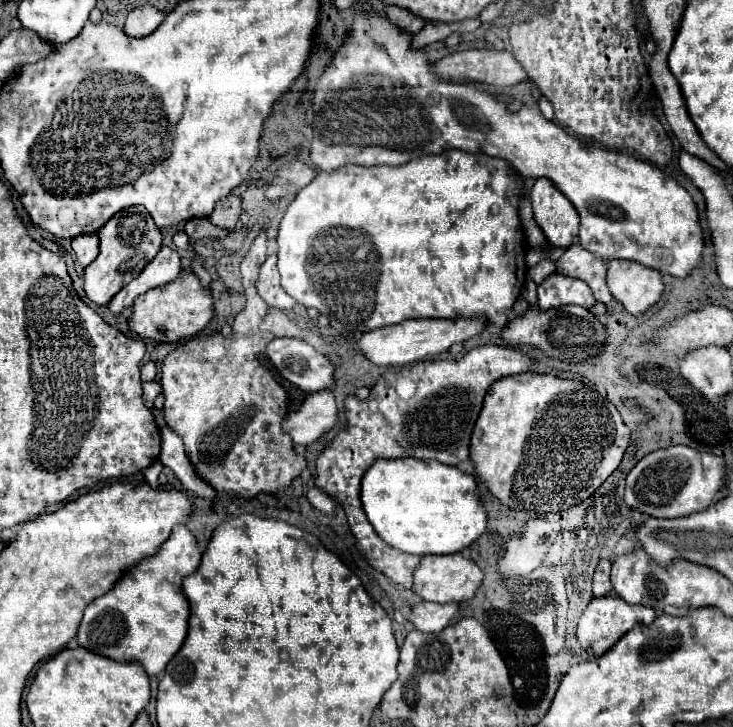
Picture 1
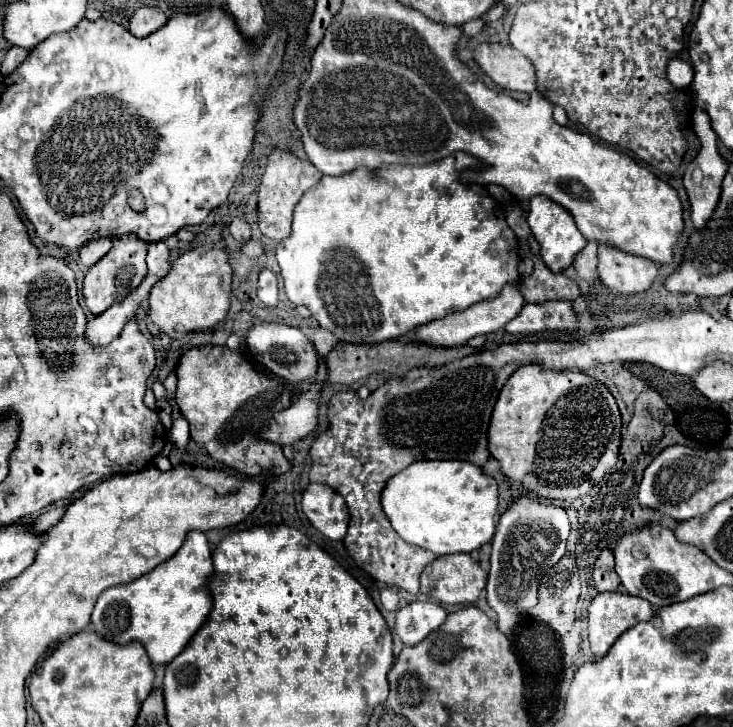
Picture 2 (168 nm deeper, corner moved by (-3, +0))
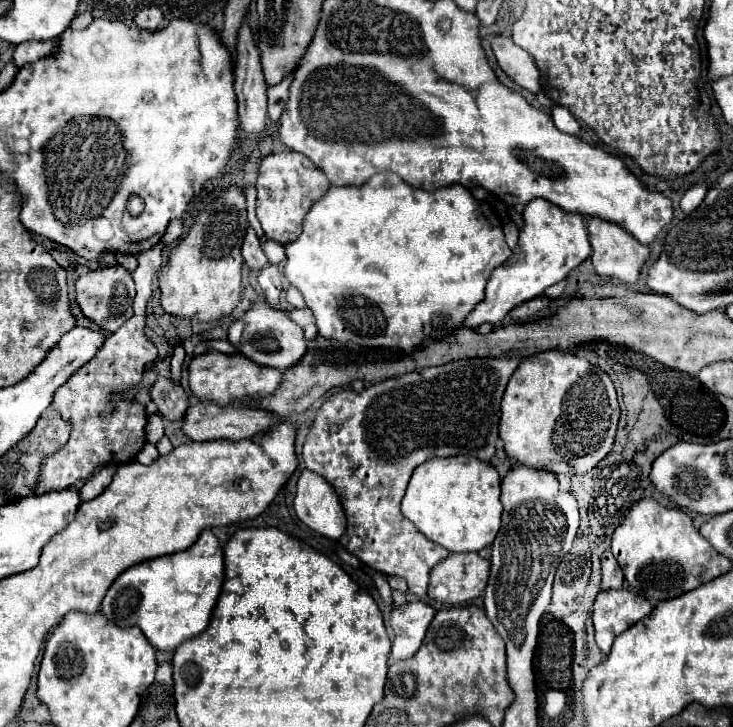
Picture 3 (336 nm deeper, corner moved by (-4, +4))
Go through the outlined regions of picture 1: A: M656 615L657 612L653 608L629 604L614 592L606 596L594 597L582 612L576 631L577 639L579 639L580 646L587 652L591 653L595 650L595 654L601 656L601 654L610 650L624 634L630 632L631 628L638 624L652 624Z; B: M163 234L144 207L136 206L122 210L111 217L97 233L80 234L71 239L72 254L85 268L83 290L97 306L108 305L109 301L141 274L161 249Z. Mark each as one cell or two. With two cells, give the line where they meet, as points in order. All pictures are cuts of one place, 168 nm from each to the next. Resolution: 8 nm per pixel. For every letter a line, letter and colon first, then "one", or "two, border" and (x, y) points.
A: one
B: two, border (97, 233), (99, 249), (94, 258), (84, 267)

